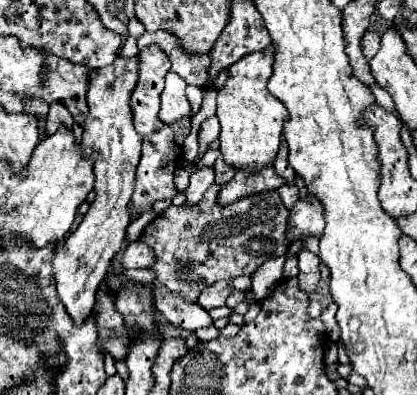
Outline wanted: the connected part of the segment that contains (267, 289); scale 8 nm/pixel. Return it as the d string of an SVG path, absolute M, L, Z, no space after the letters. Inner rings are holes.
M284 256L270 258L266 264L262 264L262 268L258 268L258 272L252 274L252 292L256 296L256 302L268 298L284 280L284 260Z

